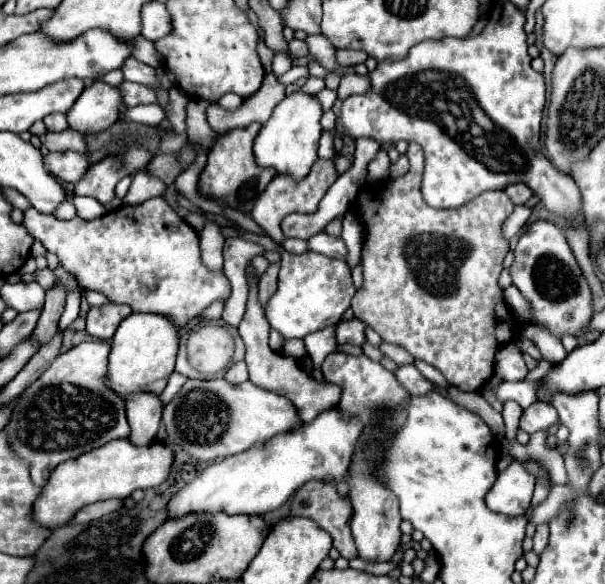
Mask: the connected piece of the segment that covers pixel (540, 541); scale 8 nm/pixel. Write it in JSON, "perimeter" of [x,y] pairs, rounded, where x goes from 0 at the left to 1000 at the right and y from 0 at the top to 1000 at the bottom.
{"perimeter":[[[894,897],[894,901],[888,901],[888,911],[881,918],[881,932],[884,932],[881,935],[881,945],[884,949],[894,949],[901,942],[904,928],[907,928],[907,901],[904,897]]]}

